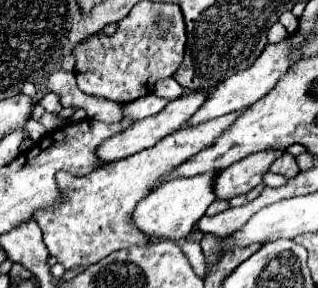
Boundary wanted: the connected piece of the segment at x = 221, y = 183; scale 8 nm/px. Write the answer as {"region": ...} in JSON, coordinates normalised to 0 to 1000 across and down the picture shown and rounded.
{"region":[[[890,521],[796,535],[796,542],[777,542],[770,556],[752,556],[745,569],[682,597],[682,611],[670,618],[676,688],[682,694],[720,694],[733,681],[777,674],[783,660],[796,660],[821,632],[827,597],[840,597],[846,576],[877,542],[890,542]]]}

